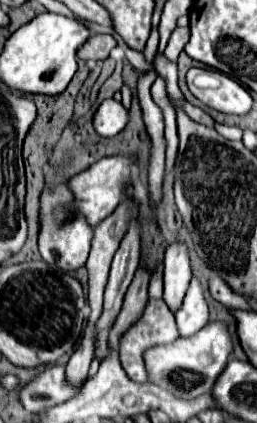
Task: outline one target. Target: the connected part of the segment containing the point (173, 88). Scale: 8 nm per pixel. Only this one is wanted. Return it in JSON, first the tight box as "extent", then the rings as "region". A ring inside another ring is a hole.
{"extent":[154,55,182,99],"region":[[[156,55],[156,59],[154,59],[154,67],[156,67],[158,75],[166,79],[166,91],[168,91],[168,95],[172,95],[172,97],[176,97],[176,99],[182,99],[182,93],[180,93],[178,83],[176,83],[176,79],[178,79],[176,63],[168,61],[164,55]]]}

